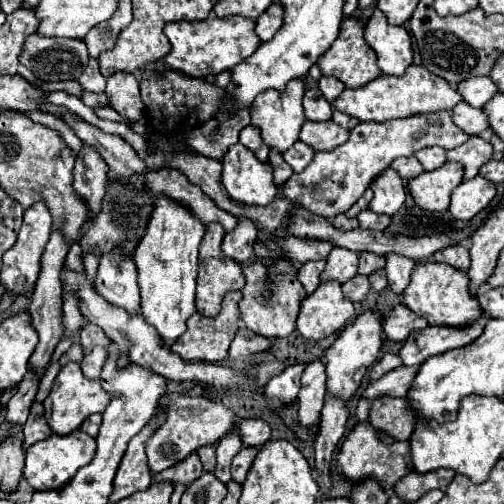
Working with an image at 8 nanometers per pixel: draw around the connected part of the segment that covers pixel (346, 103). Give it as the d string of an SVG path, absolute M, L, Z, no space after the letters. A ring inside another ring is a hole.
M411 65L405 75L391 77L391 75L379 75L375 81L367 83L359 89L345 89L339 99L333 103L335 109L349 113L357 117L359 121L389 121L389 119L405 119L413 115L423 113L435 113L435 111L451 111L453 105L457 105L463 97L459 97L459 91L453 89L443 77L435 77L429 73L423 65Z

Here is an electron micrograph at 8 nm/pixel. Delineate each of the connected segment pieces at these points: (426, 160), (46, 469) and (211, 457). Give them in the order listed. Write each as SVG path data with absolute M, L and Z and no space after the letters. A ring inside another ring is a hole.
M425 147L415 153L415 157L421 161L425 171L435 171L445 165L445 149L443 147Z
M95 413L83 421L83 425L79 427L81 431L73 431L69 435L51 435L51 437L35 443L31 449L27 449L25 451L27 461L25 461L23 475L29 481L29 485L35 491L49 491L49 489L59 489L59 487L67 485L67 481L71 481L71 477L75 477L75 473L93 459L93 455L95 455L93 437L97 435L99 425L101 425L101 415Z
M203 445L203 449L197 449L197 453L203 463L203 469L213 471L215 469L215 445Z

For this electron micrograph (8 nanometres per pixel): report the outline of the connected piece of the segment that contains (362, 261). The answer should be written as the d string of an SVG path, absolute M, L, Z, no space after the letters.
M359 253L359 273L371 275L377 269L385 267L385 257L379 257L375 253Z

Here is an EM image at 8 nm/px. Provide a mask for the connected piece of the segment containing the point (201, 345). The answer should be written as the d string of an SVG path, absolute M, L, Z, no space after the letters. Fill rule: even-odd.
M229 291L225 295L221 311L217 317L209 319L201 313L195 313L189 317L187 321L187 331L171 345L171 351L175 351L177 355L181 355L181 359L185 361L207 361L207 363L219 363L227 357L229 345L237 333L237 321L239 321L239 309L237 303L241 300L241 293L239 291Z

